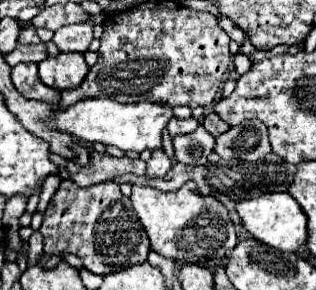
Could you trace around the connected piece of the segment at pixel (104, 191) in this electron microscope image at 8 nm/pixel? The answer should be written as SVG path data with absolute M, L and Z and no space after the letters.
M69 178L61 180L39 230L45 238L45 254L71 252L81 258L83 266L93 274L109 274L143 264L151 250L149 238L139 218L135 218L129 198L119 192L119 184L115 182L79 188Z

